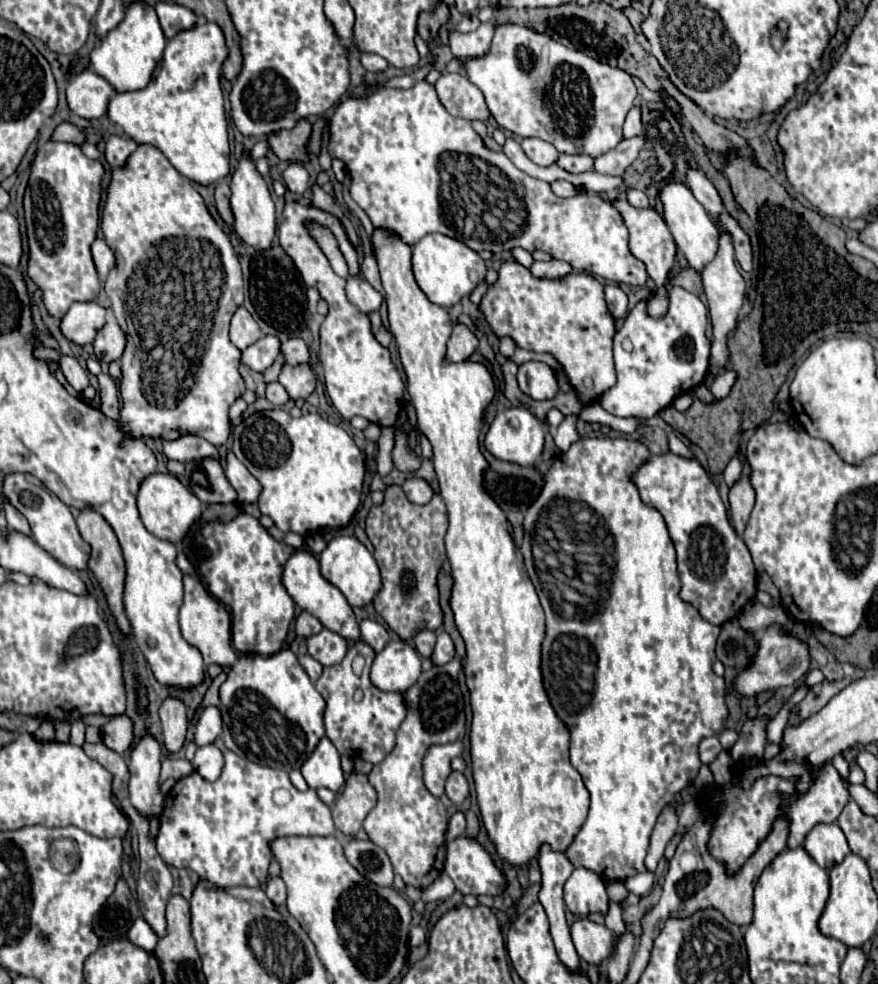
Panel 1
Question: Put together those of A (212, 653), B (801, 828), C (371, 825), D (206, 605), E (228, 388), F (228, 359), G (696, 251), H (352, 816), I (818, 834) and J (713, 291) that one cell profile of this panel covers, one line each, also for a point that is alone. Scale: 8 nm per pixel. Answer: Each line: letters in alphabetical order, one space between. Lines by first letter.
A D
B
C
E F
G
H
I
J

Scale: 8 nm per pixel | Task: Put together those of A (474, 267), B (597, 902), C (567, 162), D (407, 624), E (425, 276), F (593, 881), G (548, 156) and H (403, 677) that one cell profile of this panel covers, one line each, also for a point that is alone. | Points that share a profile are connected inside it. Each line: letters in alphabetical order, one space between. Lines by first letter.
A E
B F
C
D
G
H

